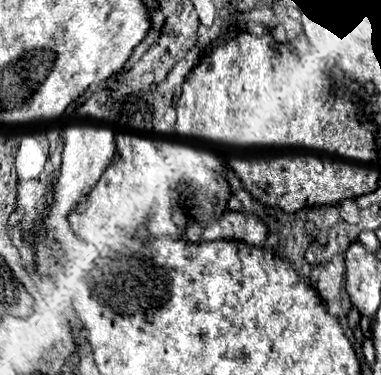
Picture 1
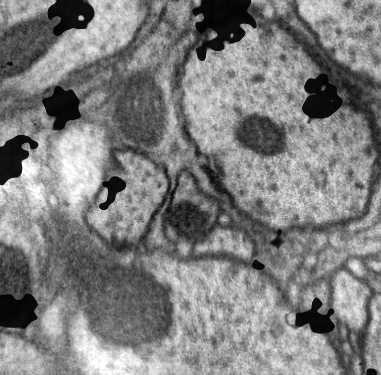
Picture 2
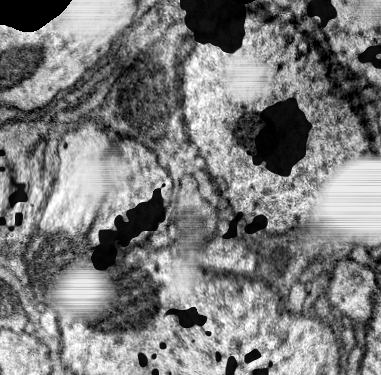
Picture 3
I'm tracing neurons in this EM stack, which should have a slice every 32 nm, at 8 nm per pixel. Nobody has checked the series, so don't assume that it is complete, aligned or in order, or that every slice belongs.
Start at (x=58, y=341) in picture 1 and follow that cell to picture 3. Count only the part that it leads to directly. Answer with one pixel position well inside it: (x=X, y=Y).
(x=25, y=366)

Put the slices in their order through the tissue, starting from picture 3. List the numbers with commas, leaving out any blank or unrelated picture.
3, 2, 1

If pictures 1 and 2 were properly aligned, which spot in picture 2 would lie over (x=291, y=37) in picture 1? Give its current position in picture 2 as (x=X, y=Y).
(x=282, y=16)

